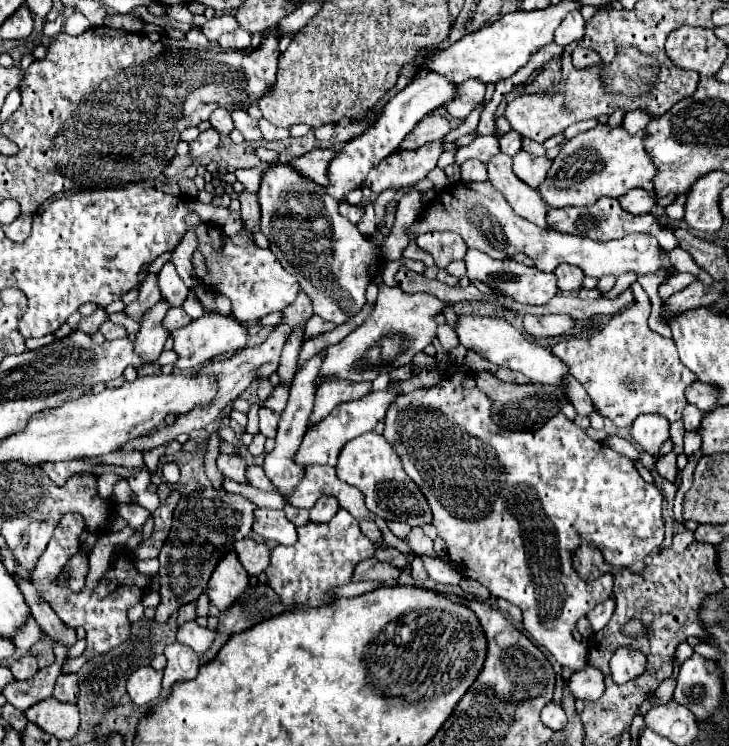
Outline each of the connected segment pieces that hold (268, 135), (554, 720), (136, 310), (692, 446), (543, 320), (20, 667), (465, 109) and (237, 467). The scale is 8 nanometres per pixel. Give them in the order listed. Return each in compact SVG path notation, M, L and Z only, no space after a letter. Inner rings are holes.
M260 120L260 130L264 134L264 140L282 140L282 138L288 138L290 132L284 130L284 128L276 128L274 124L270 124L268 120Z
M554 702L546 704L542 708L542 722L552 730L562 730L566 726L566 714L564 714L562 706L554 704Z
M150 274L150 276L142 282L142 286L140 286L140 296L138 296L132 304L128 304L124 312L126 312L132 320L140 322L142 314L144 314L148 308L152 308L152 306L160 300L160 296L162 296L162 294L158 292L158 274Z
M697 430L686 432L684 436L684 453L687 456L691 456L693 453L698 451L701 447L701 436Z
M548 314L548 316L524 316L524 330L534 338L552 338L568 334L576 326L576 318L570 314Z
M28 652L24 658L18 658L12 666L10 666L12 674L16 680L30 680L36 672L38 672L38 660L32 652Z
M466 80L460 86L456 98L448 102L446 108L452 116L466 118L484 100L484 92L486 92L486 84L482 84L480 80Z
M220 454L218 456L218 468L224 476L236 480L238 484L248 484L246 480L246 460L240 454Z

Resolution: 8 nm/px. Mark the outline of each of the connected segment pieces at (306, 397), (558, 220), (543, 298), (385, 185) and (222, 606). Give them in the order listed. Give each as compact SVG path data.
M318 352L310 360L306 360L302 364L302 368L296 372L292 388L290 388L288 404L286 404L286 408L282 412L282 418L280 418L280 424L278 424L276 446L270 454L266 454L266 460L264 460L264 472L274 482L274 486L280 490L282 496L288 496L304 476L304 468L298 468L294 464L294 456L296 456L296 452L302 444L302 436L308 430L306 422L308 422L308 416L312 412L312 406L314 406L314 392L316 392L316 380L318 380L318 368L320 366L322 366L322 352Z
M602 198L592 206L586 208L552 208L548 212L548 224L552 226L552 230L558 232L568 232L568 234L580 234L580 236L588 236L592 240L598 242L608 242L614 238L622 238L626 234L632 232L646 232L658 238L658 242L666 248L666 250L674 250L678 248L678 238L674 236L674 228L668 224L660 224L658 218L654 214L642 214L642 216L634 216L630 212L626 212L618 200L610 200L610 198Z
M470 250L466 252L466 268L468 268L468 278L472 280L482 280L482 278L494 278L492 282L488 282L488 286L496 286L500 288L506 296L514 298L516 302L522 302L522 304L546 304L550 298L554 298L560 290L558 290L558 284L556 284L556 276L554 274L546 274L546 272L540 272L538 268L528 268L524 264L518 264L514 260L494 260L486 254L478 254L476 258L476 264L470 262Z
M442 142L426 144L416 150L398 150L370 170L364 186L368 186L374 194L390 188L398 192L408 190L416 182L424 180L432 168L436 168L442 152Z
M234 552L226 554L210 582L208 582L208 596L210 596L210 602L220 610L220 612L226 612L226 608L230 608L230 604L248 588L248 574L246 570L242 568L242 564L238 562L238 556Z

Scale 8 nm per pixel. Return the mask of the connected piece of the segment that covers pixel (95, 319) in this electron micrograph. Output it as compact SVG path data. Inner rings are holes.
M98 308L92 316L88 316L88 318L82 318L80 320L80 324L78 324L78 330L82 330L82 332L86 332L88 336L92 336L92 334L96 334L98 332L98 326L102 324L102 322L106 322L108 320L108 314L106 314L106 310L102 310L102 308Z

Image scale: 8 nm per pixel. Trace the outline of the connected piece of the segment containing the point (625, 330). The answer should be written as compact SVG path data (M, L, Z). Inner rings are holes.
M638 282L632 286L632 292L632 306L614 314L600 334L586 340L564 338L552 346L552 352L568 364L570 374L584 386L592 398L594 410L612 420L614 426L630 428L640 414L660 414L668 422L676 422L686 404L684 390L696 382L696 376L680 362L674 340L648 328L650 298Z

